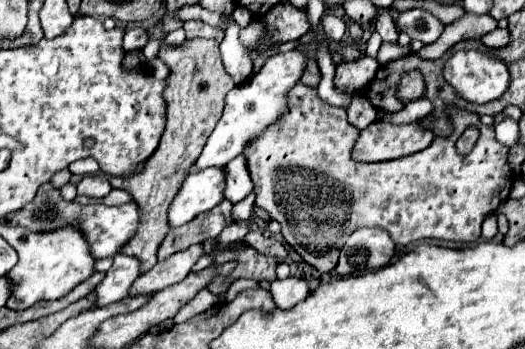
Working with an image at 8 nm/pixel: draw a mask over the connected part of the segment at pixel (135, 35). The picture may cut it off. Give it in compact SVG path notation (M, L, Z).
M132 28L125 32L122 46L125 51L142 51L148 42L148 32L142 28Z

